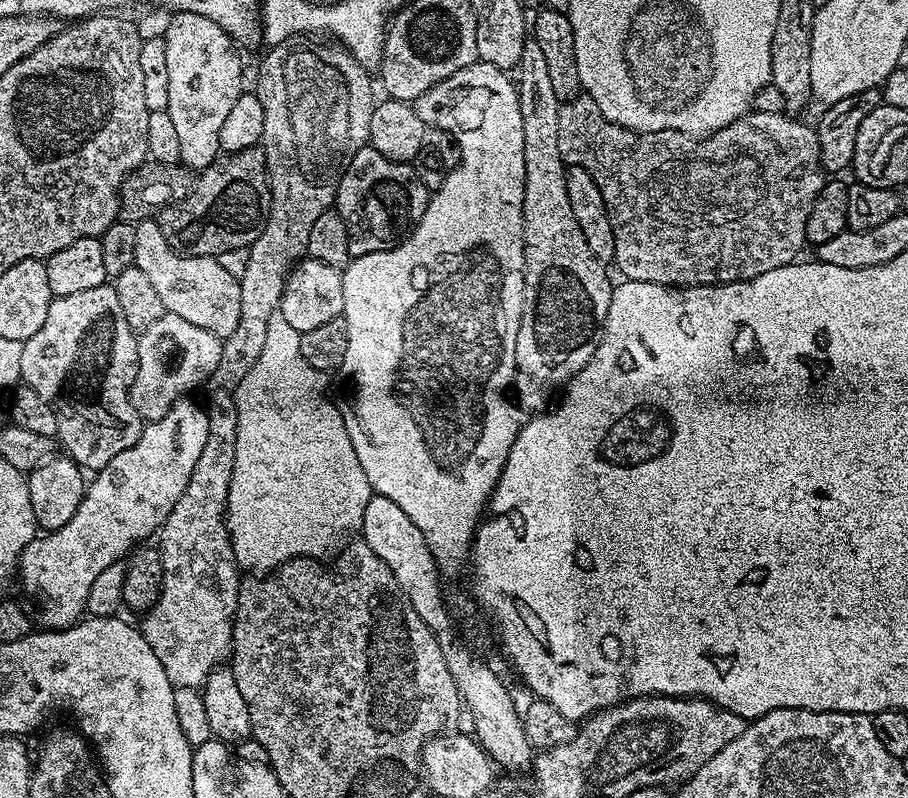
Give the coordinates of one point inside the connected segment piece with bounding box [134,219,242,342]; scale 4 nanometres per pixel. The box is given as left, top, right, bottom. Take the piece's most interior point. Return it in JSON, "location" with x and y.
{"location":[198,288]}

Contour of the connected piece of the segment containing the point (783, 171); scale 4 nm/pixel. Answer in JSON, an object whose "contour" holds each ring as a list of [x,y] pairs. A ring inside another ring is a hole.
{"contour":[[[586,94],[575,96],[573,100],[561,103],[558,114],[558,150],[562,154],[565,165],[586,170],[594,182],[598,182],[598,190],[602,190],[602,202],[606,202],[608,217],[614,230],[614,264],[620,267],[620,276],[625,280],[638,282],[654,282],[655,284],[671,284],[673,286],[691,286],[694,284],[729,284],[739,280],[753,280],[758,274],[766,274],[769,270],[778,270],[778,266],[786,266],[797,259],[796,256],[806,248],[806,218],[810,218],[810,206],[814,206],[814,198],[826,183],[826,173],[820,164],[820,147],[818,134],[811,123],[803,124],[800,118],[784,112],[748,112],[742,118],[730,122],[730,126],[722,126],[717,132],[700,138],[687,136],[678,130],[658,130],[657,132],[631,132],[629,128],[610,122],[598,110],[598,106]]]}

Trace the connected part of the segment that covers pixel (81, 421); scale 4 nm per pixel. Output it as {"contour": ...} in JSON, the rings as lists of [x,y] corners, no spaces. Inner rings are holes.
{"contour":[[[105,282],[102,286],[94,286],[94,290],[53,298],[50,310],[46,310],[46,322],[42,322],[38,334],[24,341],[20,371],[23,383],[38,390],[38,394],[50,402],[56,415],[55,435],[63,451],[85,470],[104,468],[110,458],[122,454],[122,450],[130,450],[144,429],[145,421],[141,420],[128,397],[128,389],[136,376],[137,339],[137,333],[122,314],[115,287]]]}

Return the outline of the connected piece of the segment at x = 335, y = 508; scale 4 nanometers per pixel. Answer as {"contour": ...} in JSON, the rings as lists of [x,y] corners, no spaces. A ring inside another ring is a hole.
{"contour":[[[275,315],[270,318],[270,327],[266,330],[266,343],[262,345],[262,355],[250,374],[242,378],[242,382],[236,391],[236,409],[238,410],[238,446],[234,450],[234,474],[230,478],[230,494],[228,495],[228,510],[226,519],[228,522],[228,537],[234,550],[234,558],[241,569],[256,568],[252,570],[275,570],[287,560],[299,560],[311,558],[317,562],[323,561],[323,556],[331,557],[341,547],[344,535],[353,528],[359,529],[365,513],[366,504],[374,495],[366,473],[362,471],[362,465],[358,462],[358,454],[354,454],[354,446],[350,442],[350,434],[344,425],[345,413],[339,412],[332,405],[328,392],[324,389],[325,377],[306,358],[302,358],[300,349],[300,333],[286,322],[286,318]]]}

